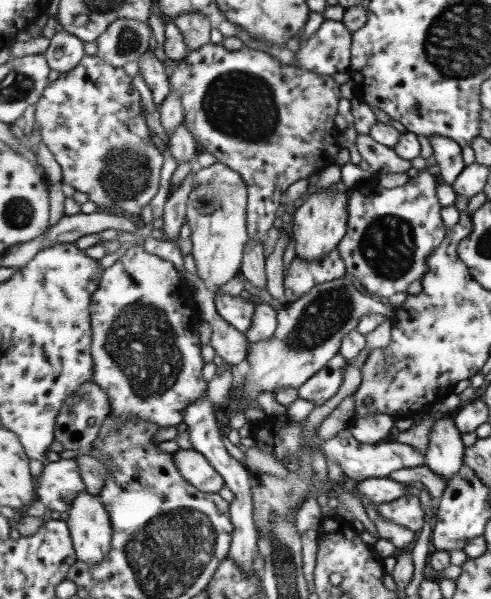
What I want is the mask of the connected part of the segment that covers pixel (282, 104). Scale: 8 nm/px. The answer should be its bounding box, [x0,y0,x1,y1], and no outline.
[171,42,344,241]

